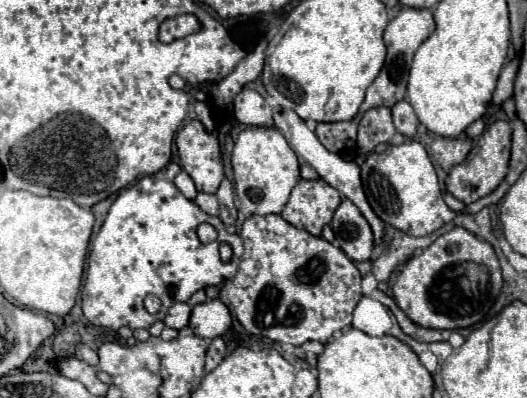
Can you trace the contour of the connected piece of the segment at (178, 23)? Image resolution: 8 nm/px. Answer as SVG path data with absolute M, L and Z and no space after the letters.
M176 16L176 18L168 18L160 24L160 40L162 42L172 42L184 36L184 16Z

